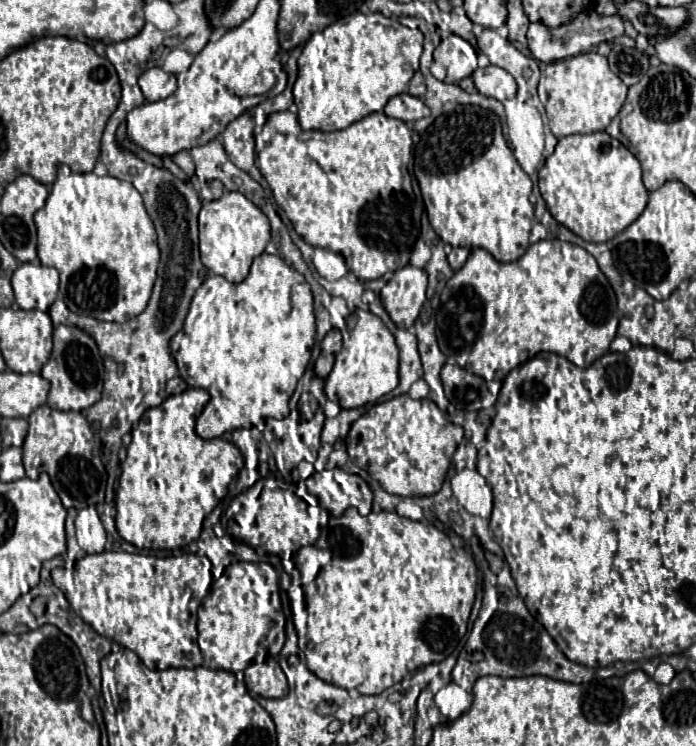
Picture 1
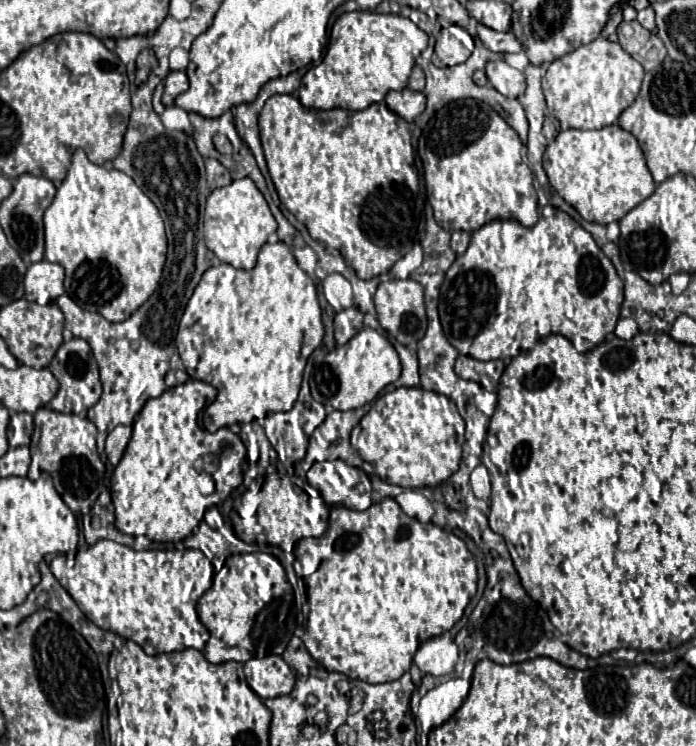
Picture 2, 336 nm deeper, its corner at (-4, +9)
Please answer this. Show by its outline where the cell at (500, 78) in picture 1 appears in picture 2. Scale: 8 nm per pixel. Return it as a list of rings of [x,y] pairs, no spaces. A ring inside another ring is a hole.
[[[504,60],[488,62],[486,74],[488,74],[488,80],[492,82],[492,86],[500,94],[504,94],[508,98],[520,98],[524,94],[524,88],[526,88],[524,74],[512,66],[508,66]]]

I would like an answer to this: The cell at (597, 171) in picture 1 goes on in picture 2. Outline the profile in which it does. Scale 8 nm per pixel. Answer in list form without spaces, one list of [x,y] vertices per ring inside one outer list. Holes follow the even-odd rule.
[[[618,124],[600,130],[562,130],[544,152],[544,170],[552,188],[574,206],[584,220],[602,226],[624,218],[656,188],[638,140]]]

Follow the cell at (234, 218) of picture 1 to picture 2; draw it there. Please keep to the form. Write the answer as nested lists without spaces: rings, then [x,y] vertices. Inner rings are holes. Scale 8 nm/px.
[[[250,178],[234,180],[230,186],[218,188],[208,196],[204,212],[204,236],[206,246],[220,258],[220,262],[232,264],[234,268],[252,270],[256,256],[266,244],[268,236],[276,232],[278,224],[268,208],[268,202]]]

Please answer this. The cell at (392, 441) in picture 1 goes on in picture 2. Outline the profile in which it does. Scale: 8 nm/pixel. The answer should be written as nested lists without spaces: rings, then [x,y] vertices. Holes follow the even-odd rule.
[[[396,388],[380,396],[372,408],[359,422],[360,430],[352,430],[350,443],[362,460],[374,466],[374,472],[388,484],[402,488],[426,488],[438,486],[458,470],[465,440],[465,422],[460,416],[455,403],[444,394],[430,392],[424,388]]]

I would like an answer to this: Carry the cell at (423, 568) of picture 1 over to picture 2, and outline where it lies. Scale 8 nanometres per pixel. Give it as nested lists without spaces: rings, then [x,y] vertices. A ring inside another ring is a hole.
[[[384,498],[380,504],[372,504],[364,512],[354,512],[354,510],[344,508],[344,506],[332,508],[326,534],[322,534],[320,538],[302,538],[297,542],[294,554],[295,561],[293,567],[298,577],[295,588],[298,600],[296,600],[294,612],[302,614],[302,611],[310,611],[305,626],[305,633],[302,637],[304,646],[306,646],[310,656],[326,670],[342,672],[342,674],[346,674],[352,680],[364,680],[368,684],[392,682],[392,680],[398,680],[404,672],[408,672],[410,666],[412,666],[414,652],[420,646],[420,642],[424,638],[428,640],[432,636],[440,636],[440,634],[448,632],[462,618],[464,608],[468,606],[470,598],[476,594],[476,580],[478,580],[476,560],[468,552],[464,540],[460,540],[452,532],[446,532],[444,528],[440,528],[440,526],[436,526],[432,522],[428,522],[426,526],[420,524],[416,518],[410,518],[408,514],[404,514],[394,498]]]

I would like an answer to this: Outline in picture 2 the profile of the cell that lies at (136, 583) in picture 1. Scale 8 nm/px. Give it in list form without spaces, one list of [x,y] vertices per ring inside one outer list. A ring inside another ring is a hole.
[[[98,540],[94,546],[88,546],[88,548],[84,548],[84,550],[80,550],[80,552],[76,554],[76,564],[74,564],[72,572],[70,572],[72,578],[66,580],[66,588],[68,588],[70,596],[76,600],[78,608],[80,608],[80,610],[86,614],[86,618],[90,618],[96,626],[100,626],[102,630],[112,630],[112,632],[116,632],[116,634],[122,636],[122,638],[134,640],[138,646],[144,648],[146,654],[152,654],[152,656],[154,656],[154,654],[162,654],[162,652],[178,652],[178,650],[184,650],[184,648],[196,648],[196,650],[202,650],[202,648],[204,648],[204,644],[208,642],[210,634],[208,634],[206,626],[200,622],[200,618],[198,618],[196,604],[202,594],[212,586],[214,573],[215,571],[211,561],[197,549],[134,550],[134,548],[128,548],[128,546],[118,544],[118,542],[112,542],[112,540]]]

